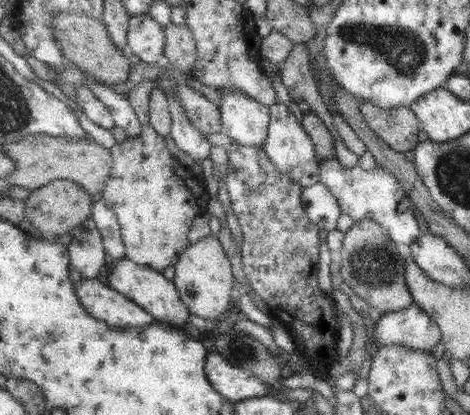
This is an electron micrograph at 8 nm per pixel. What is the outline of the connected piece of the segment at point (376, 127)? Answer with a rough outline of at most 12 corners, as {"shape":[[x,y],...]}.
{"shape":[[363,102],[369,128],[403,153],[420,129],[408,107],[383,109]]}

